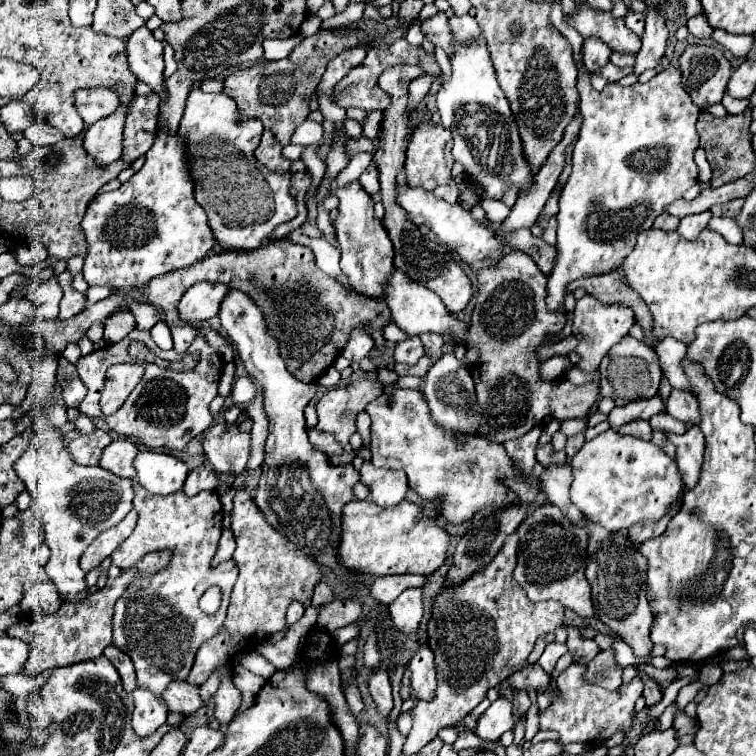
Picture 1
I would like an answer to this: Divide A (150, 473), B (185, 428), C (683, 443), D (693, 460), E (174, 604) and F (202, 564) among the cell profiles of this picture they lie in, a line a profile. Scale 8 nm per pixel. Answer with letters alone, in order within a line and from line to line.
A
B
C D
E F

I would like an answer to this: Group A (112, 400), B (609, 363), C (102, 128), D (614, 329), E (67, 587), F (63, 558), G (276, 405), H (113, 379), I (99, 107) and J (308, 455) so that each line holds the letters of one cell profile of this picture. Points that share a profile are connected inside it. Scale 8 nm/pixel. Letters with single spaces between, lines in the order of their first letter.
A H
B
C
D
E F
G J
I

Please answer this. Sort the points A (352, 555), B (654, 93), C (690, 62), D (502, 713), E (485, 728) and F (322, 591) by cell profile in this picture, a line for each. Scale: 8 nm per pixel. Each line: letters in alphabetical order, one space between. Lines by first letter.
A
B
C
D E
F

